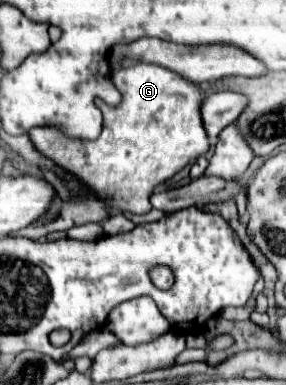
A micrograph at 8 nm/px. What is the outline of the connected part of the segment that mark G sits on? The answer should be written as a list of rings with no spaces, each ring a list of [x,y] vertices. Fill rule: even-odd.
[[[135,63],[127,69],[113,71],[111,81],[121,91],[123,101],[111,107],[97,99],[97,107],[103,113],[103,133],[99,139],[67,139],[49,127],[29,129],[29,139],[41,155],[75,175],[109,209],[141,215],[151,209],[149,195],[153,187],[165,183],[187,163],[207,153],[209,141],[199,113],[205,91],[169,69],[149,63]]]

